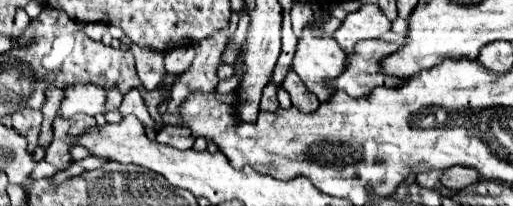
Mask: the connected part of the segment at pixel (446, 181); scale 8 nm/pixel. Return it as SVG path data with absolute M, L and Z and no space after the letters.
M450 167L444 171L442 185L446 189L458 189L458 181L480 181L480 175L468 167Z

